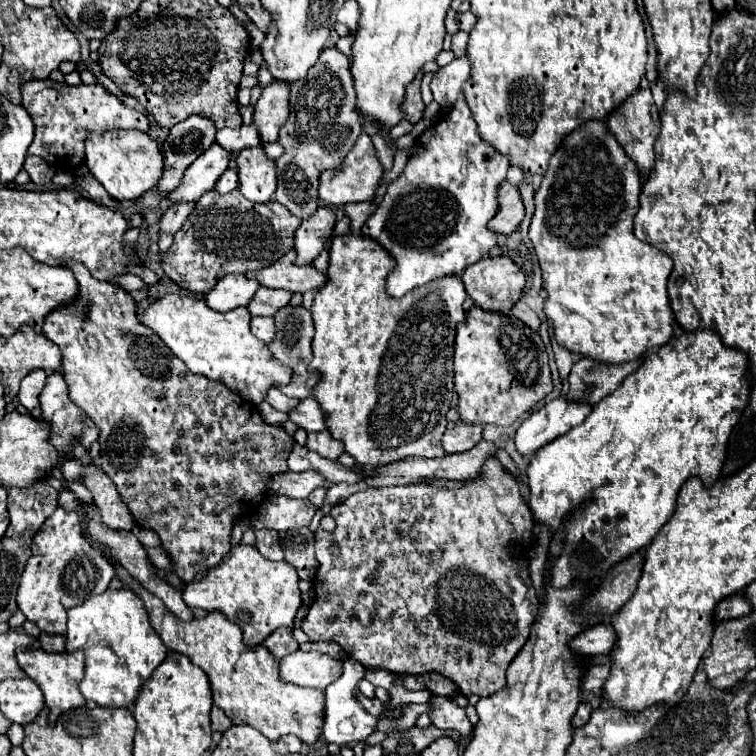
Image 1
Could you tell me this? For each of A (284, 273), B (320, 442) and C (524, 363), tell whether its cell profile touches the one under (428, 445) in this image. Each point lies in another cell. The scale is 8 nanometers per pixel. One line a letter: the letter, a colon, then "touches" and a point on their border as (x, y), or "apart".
A: touches (325, 283)
B: touches (336, 438)
C: touches (453, 349)

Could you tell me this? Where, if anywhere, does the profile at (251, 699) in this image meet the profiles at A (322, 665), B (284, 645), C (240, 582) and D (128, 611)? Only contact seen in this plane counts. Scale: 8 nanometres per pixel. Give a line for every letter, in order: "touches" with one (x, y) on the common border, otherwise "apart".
A: touches (293, 683)
B: touches (270, 652)
C: touches (235, 626)
D: touches (149, 616)

